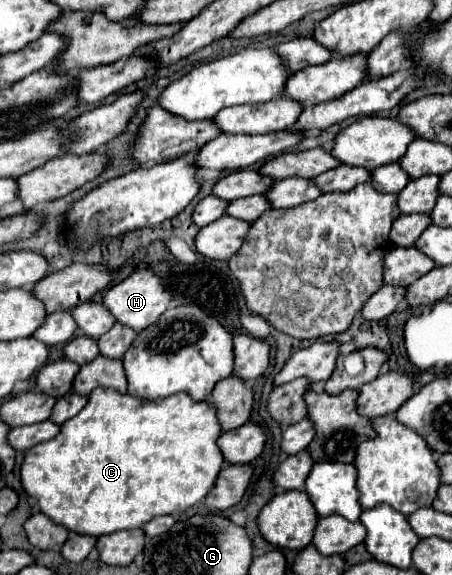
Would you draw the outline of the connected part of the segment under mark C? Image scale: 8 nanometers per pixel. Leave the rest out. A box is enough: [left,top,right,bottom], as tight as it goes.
[22,388,224,536]

